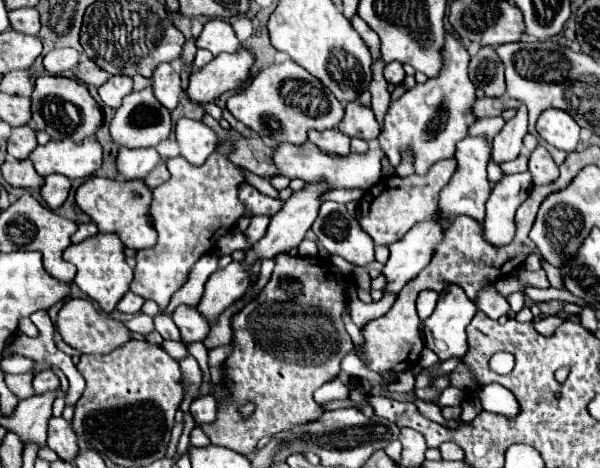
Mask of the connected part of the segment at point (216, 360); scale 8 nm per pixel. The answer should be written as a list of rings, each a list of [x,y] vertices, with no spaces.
[[[230,345],[208,351],[208,365],[210,365],[210,367],[220,367],[220,365],[226,361],[226,357],[230,355],[230,351],[232,351]]]

